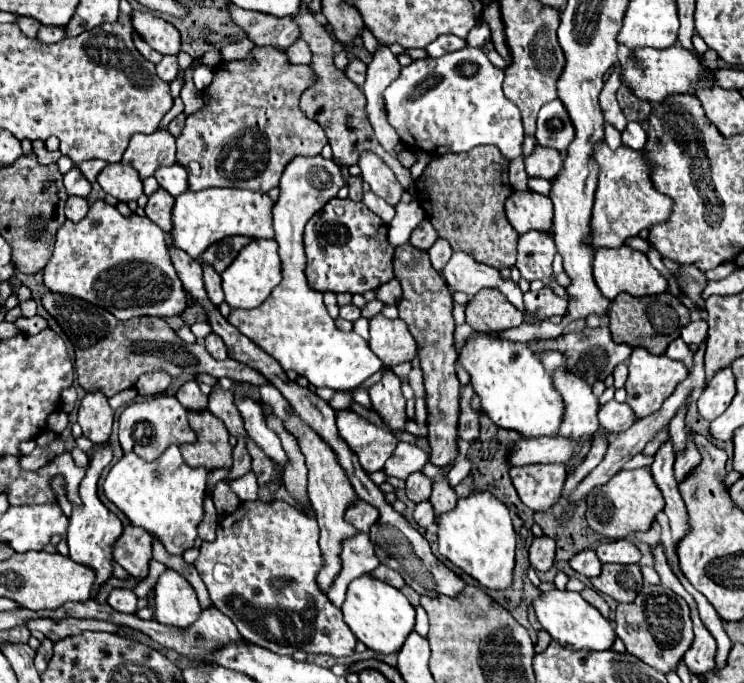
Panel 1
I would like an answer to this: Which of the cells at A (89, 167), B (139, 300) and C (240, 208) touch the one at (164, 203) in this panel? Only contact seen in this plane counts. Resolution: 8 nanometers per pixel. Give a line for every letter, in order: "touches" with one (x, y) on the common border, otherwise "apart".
A: apart
B: touches (156, 224)
C: touches (171, 215)

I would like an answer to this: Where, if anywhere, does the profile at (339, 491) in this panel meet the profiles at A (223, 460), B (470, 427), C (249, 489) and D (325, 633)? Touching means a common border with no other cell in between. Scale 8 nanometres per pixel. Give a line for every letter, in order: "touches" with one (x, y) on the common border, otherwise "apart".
A: apart
B: apart
C: apart
D: touches (320, 555)

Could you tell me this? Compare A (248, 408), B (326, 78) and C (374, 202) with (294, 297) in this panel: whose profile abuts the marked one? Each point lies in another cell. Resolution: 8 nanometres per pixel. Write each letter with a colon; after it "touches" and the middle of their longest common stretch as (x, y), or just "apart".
A: apart
B: touches (336, 162)
C: apart

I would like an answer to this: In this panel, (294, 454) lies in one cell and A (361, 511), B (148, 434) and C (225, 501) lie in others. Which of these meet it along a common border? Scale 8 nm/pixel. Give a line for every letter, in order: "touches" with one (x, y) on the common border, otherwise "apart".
A: apart
B: apart
C: apart

